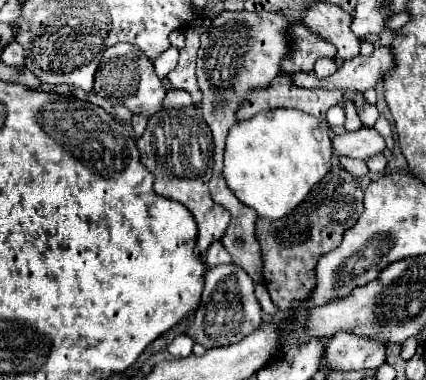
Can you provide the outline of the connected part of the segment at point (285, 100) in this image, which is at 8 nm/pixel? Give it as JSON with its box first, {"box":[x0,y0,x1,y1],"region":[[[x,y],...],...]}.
{"box":[238,73,362,121],"region":[[[282,73],[278,75],[278,79],[274,79],[274,83],[270,83],[270,87],[262,89],[262,91],[256,91],[248,97],[248,101],[238,109],[238,119],[250,119],[262,111],[268,111],[268,109],[278,109],[278,107],[284,107],[284,109],[298,109],[302,113],[308,113],[308,115],[314,115],[318,121],[326,121],[326,111],[332,107],[332,105],[340,105],[340,103],[346,103],[346,101],[354,101],[358,95],[362,95],[360,91],[322,91],[322,89],[306,89],[306,87],[298,87],[294,85],[292,77]]]}

